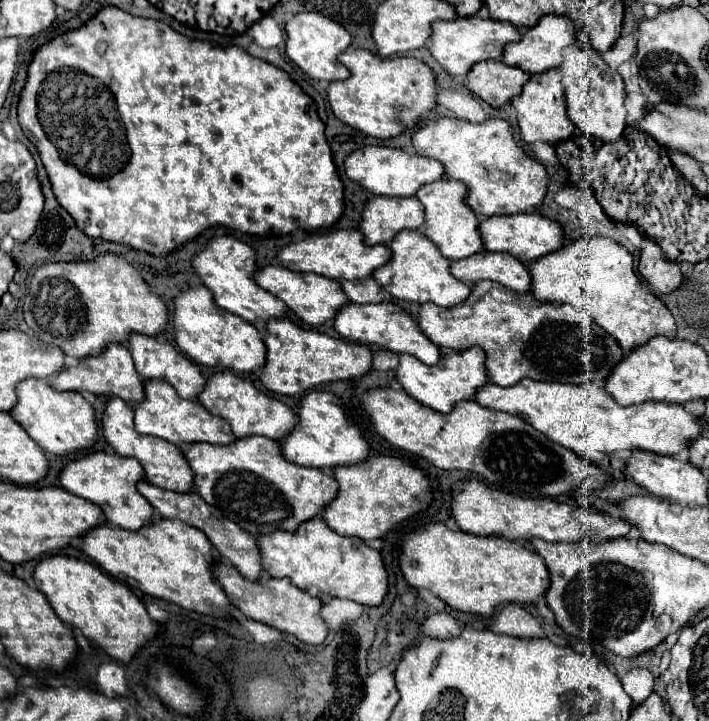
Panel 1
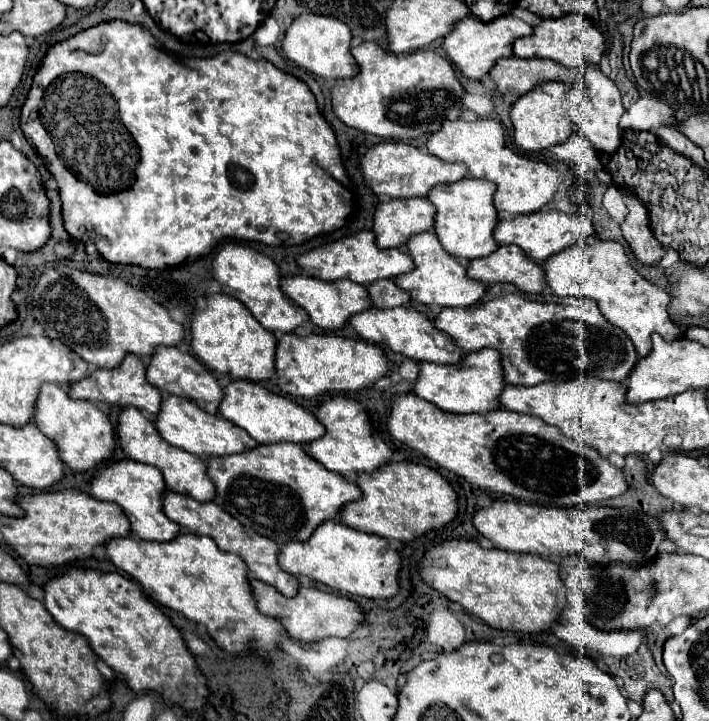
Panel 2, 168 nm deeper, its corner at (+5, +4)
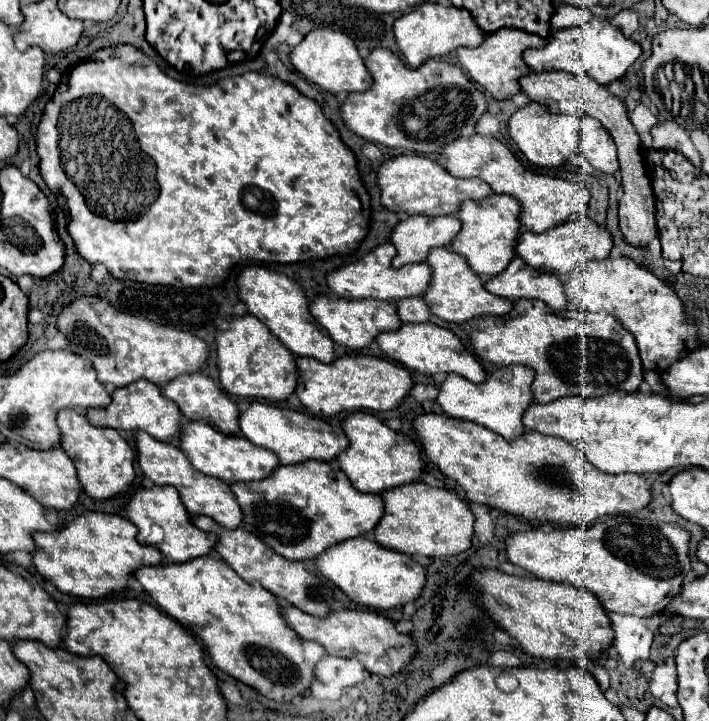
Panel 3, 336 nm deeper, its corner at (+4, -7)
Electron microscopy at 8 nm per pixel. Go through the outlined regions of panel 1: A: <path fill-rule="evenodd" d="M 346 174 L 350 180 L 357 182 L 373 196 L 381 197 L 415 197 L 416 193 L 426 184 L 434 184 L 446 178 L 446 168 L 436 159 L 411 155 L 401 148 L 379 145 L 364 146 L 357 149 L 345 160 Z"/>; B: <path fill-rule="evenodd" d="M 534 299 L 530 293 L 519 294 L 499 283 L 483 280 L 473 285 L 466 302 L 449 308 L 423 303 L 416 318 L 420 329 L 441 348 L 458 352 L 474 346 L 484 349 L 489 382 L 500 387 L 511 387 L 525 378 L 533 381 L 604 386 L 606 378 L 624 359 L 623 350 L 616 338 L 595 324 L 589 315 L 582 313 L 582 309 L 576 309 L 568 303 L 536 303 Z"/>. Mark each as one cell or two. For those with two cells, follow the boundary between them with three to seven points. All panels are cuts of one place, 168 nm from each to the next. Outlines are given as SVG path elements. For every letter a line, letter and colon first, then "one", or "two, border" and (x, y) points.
A: one
B: one

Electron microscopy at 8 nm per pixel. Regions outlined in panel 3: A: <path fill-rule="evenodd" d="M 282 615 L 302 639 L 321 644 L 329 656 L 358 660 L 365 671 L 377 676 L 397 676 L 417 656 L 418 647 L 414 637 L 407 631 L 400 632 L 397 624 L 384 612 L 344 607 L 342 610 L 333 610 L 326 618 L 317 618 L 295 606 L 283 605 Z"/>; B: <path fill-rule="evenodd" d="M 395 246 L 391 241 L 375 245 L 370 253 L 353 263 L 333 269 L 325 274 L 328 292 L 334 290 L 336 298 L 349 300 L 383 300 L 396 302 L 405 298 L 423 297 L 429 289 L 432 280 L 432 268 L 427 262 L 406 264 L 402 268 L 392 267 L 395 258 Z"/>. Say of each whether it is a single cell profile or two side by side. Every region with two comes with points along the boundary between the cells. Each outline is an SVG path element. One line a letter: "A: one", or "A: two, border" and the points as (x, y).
A: one
B: one

